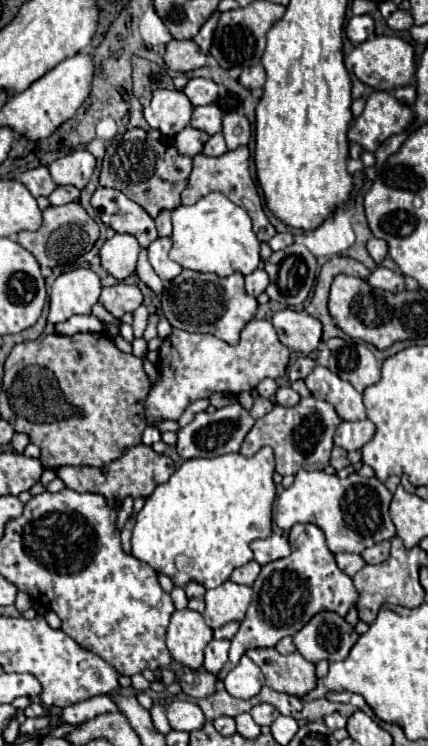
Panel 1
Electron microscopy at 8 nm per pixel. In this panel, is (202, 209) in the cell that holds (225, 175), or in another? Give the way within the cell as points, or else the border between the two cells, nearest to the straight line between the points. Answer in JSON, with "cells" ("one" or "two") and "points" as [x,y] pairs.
{"cells":"two","points":[[182,205],[195,204],[199,198],[211,192],[221,192],[231,202],[247,211],[252,220],[253,232],[255,232],[257,238],[262,243]]}

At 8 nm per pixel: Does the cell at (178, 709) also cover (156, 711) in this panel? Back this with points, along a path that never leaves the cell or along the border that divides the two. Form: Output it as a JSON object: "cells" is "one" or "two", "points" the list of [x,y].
{"cells":"two","points":[[165,704],[167,720],[169,721],[169,724],[171,725],[172,729]]}

